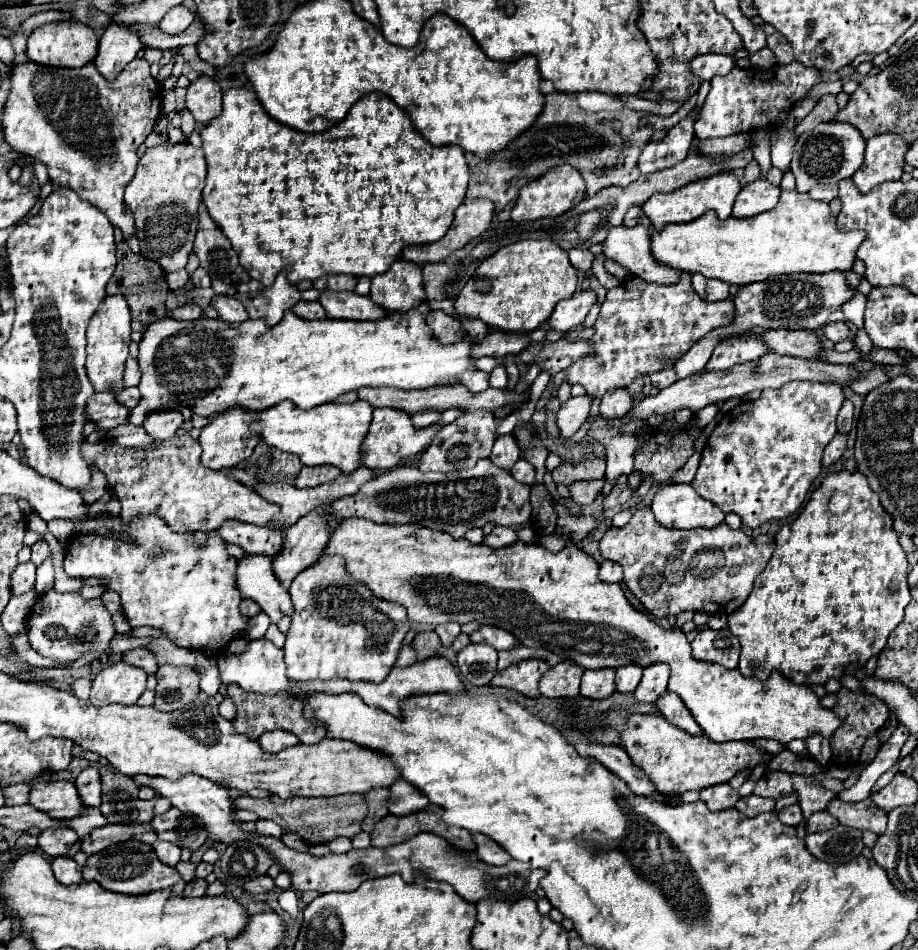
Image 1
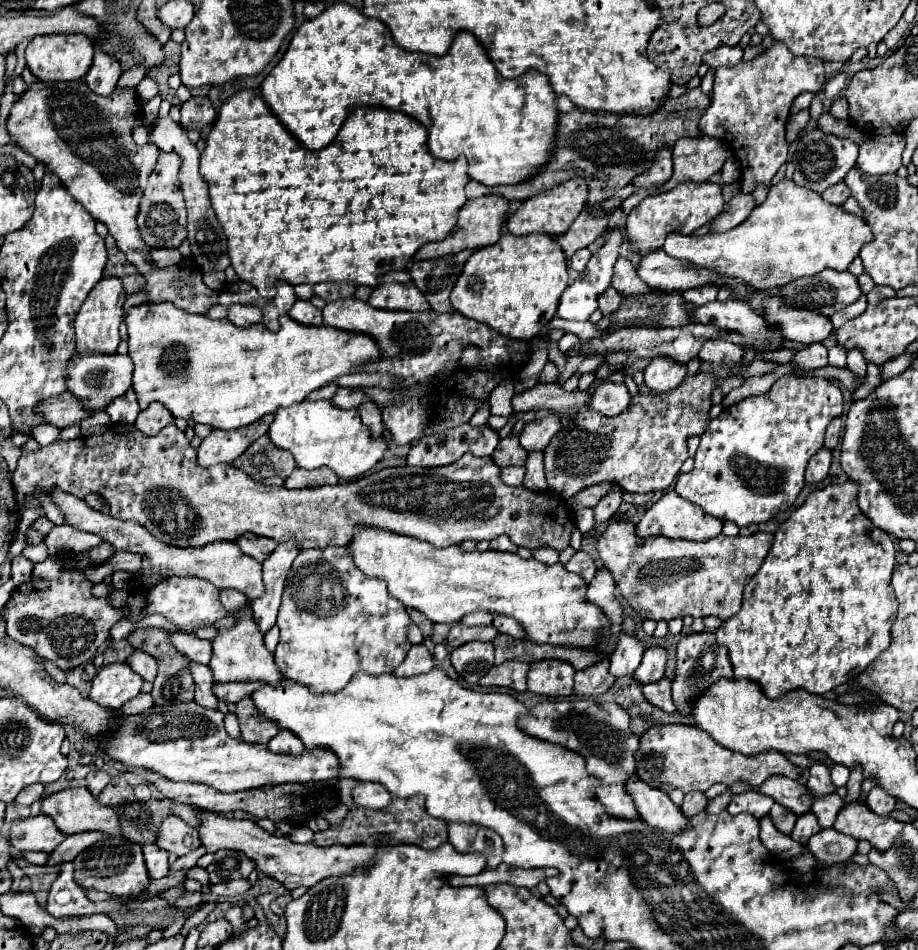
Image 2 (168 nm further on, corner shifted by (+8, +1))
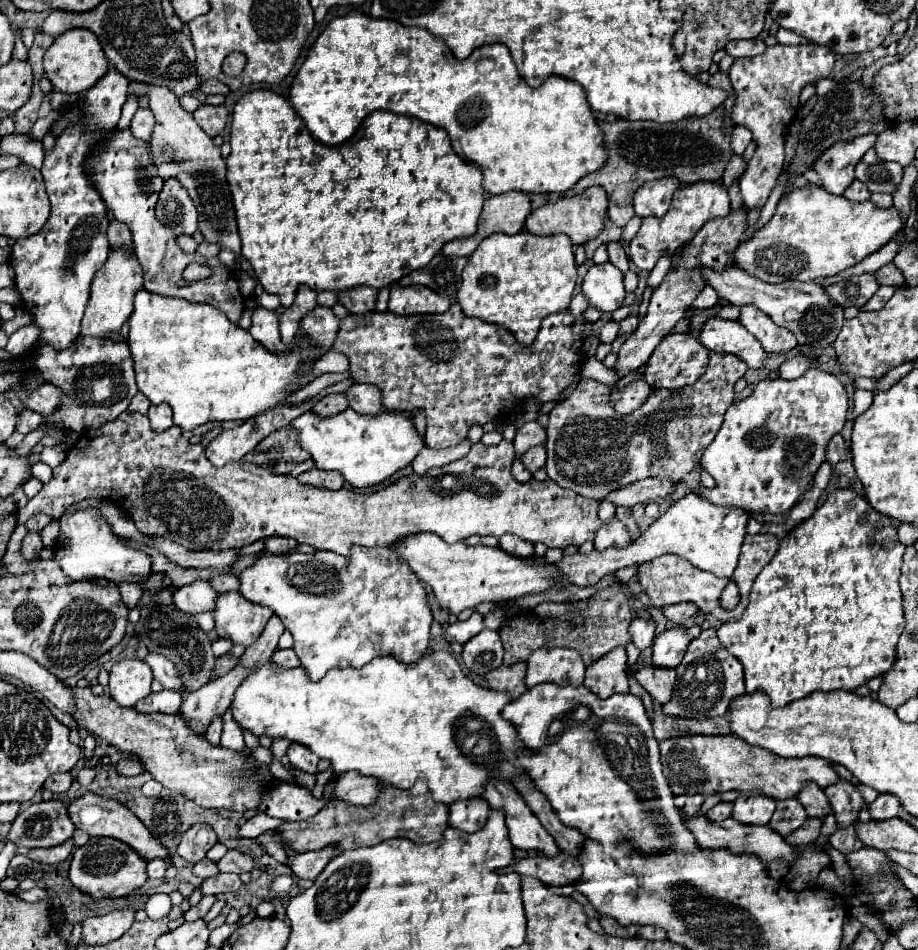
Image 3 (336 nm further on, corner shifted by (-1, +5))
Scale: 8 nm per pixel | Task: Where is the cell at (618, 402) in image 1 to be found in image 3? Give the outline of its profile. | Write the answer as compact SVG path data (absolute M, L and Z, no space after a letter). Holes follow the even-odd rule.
M633 380L623 390L613 388L611 406L619 414L629 414L629 412L637 410L649 398L649 392L651 392L651 388L645 380Z

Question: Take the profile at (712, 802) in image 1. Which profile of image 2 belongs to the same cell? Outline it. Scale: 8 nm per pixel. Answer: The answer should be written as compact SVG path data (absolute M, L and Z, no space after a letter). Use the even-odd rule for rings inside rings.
M688 792L684 802L682 802L682 812L684 816L694 816L698 812L702 812L708 804L708 798L704 792Z

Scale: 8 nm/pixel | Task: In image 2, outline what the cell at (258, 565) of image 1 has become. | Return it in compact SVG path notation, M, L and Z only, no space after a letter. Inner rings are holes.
M52 488L48 492L48 500L62 512L64 522L68 526L82 530L82 532L92 532L92 534L100 536L104 542L110 542L116 550L142 554L144 562L142 562L142 570L138 572L138 584L142 584L142 586L152 586L152 584L156 584L168 576L198 576L198 578L212 582L220 590L234 588L234 590L242 592L250 602L256 600L258 596L264 596L262 564L258 560L254 560L252 556L244 554L238 548L238 544L234 544L234 542L216 540L212 544L206 544L204 548L176 548L176 546L170 546L170 544L156 540L142 524L116 520L108 514L92 510L82 498L60 492L58 488Z

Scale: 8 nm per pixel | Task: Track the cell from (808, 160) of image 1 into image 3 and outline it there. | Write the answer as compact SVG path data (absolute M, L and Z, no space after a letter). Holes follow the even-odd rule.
M865 134L853 142L835 144L821 154L813 170L821 176L823 188L835 196L841 196L855 180L855 164L871 146L875 146L875 140L877 134Z

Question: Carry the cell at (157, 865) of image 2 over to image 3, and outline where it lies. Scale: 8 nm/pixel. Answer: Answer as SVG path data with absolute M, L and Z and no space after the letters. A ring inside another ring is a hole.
M157 858L157 860L151 860L147 864L147 876L149 878L163 878L165 876L165 870L167 870L167 862Z

